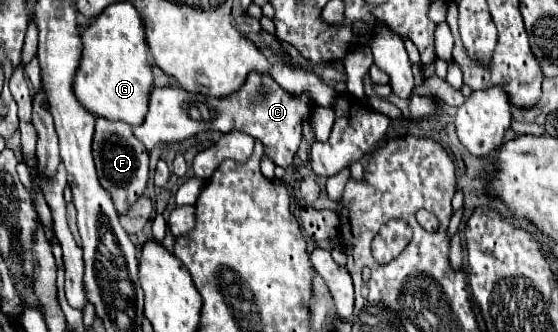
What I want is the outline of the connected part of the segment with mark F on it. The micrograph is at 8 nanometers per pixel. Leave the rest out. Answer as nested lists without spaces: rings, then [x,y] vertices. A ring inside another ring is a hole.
[[[97,118],[93,134],[93,158],[101,186],[109,192],[117,212],[125,214],[139,200],[147,186],[149,154],[145,146],[133,136],[131,126],[123,122],[109,122],[105,118]],[[113,136],[117,136],[117,142],[113,142]]]

